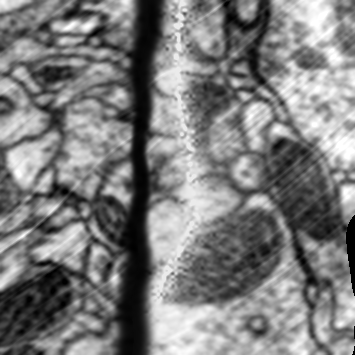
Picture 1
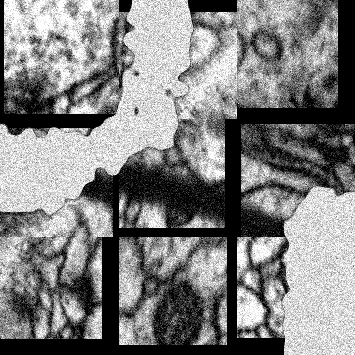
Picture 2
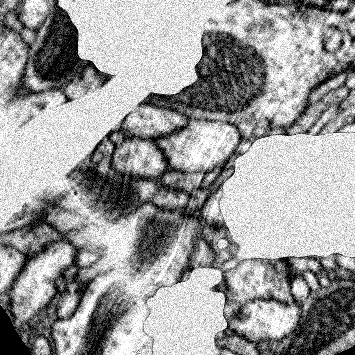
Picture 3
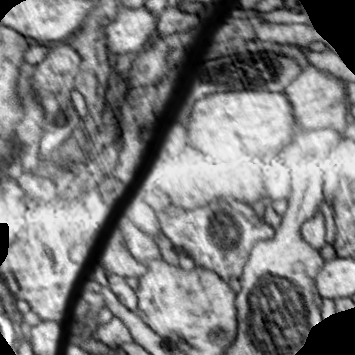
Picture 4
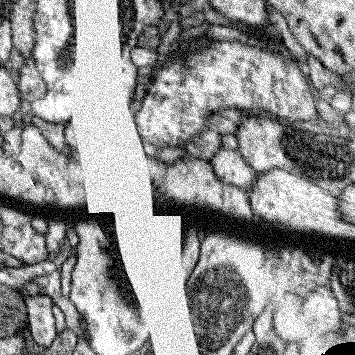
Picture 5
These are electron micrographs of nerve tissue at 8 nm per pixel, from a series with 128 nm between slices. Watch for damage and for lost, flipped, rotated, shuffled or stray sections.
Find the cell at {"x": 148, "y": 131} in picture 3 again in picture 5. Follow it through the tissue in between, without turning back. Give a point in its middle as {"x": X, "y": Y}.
{"x": 336, "y": 165}

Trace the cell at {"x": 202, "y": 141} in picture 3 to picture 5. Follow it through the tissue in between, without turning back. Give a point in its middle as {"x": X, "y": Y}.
{"x": 298, "y": 209}

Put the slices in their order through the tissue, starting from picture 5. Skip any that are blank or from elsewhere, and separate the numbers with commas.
5, 4, 2, 1, 3

